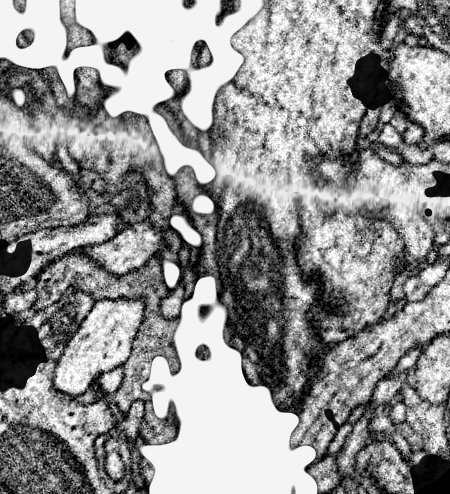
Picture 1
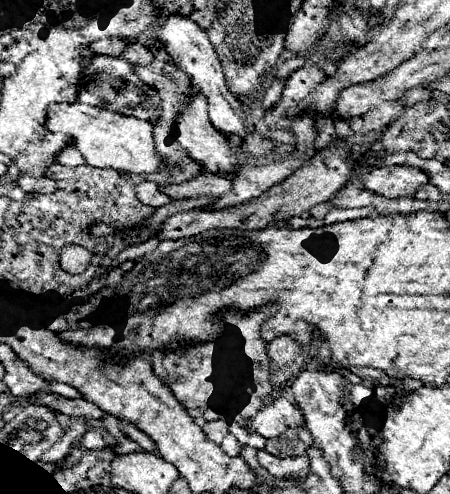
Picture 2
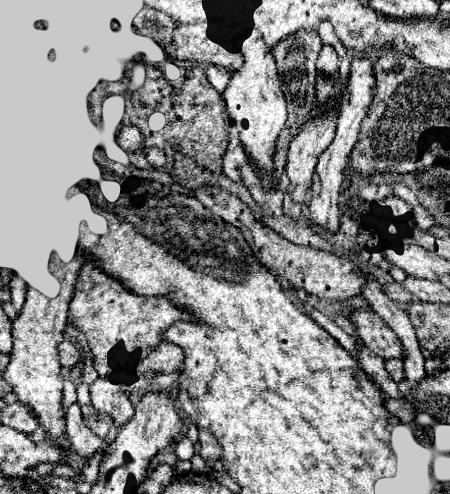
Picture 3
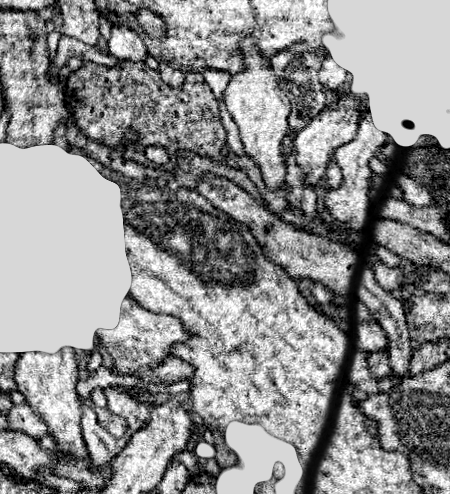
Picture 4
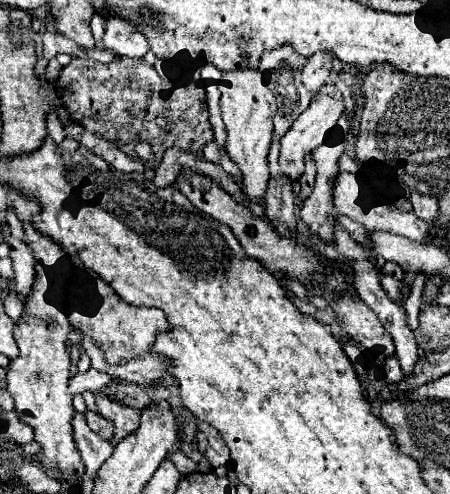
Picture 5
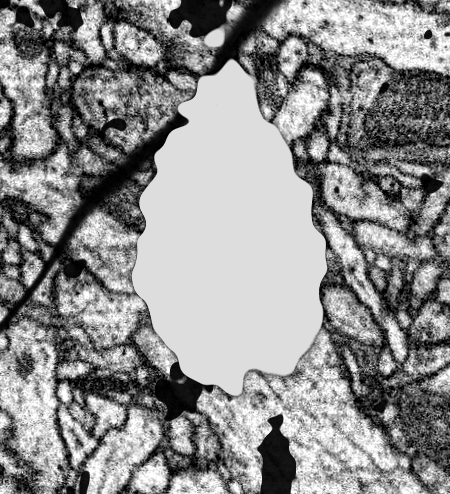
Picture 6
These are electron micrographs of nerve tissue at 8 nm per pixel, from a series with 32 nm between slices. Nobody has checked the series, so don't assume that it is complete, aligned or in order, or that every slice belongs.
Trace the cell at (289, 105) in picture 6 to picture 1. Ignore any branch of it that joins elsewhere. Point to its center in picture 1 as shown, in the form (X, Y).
(132, 247)

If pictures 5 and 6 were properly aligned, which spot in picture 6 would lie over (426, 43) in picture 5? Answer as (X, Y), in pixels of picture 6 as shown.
(418, 37)

